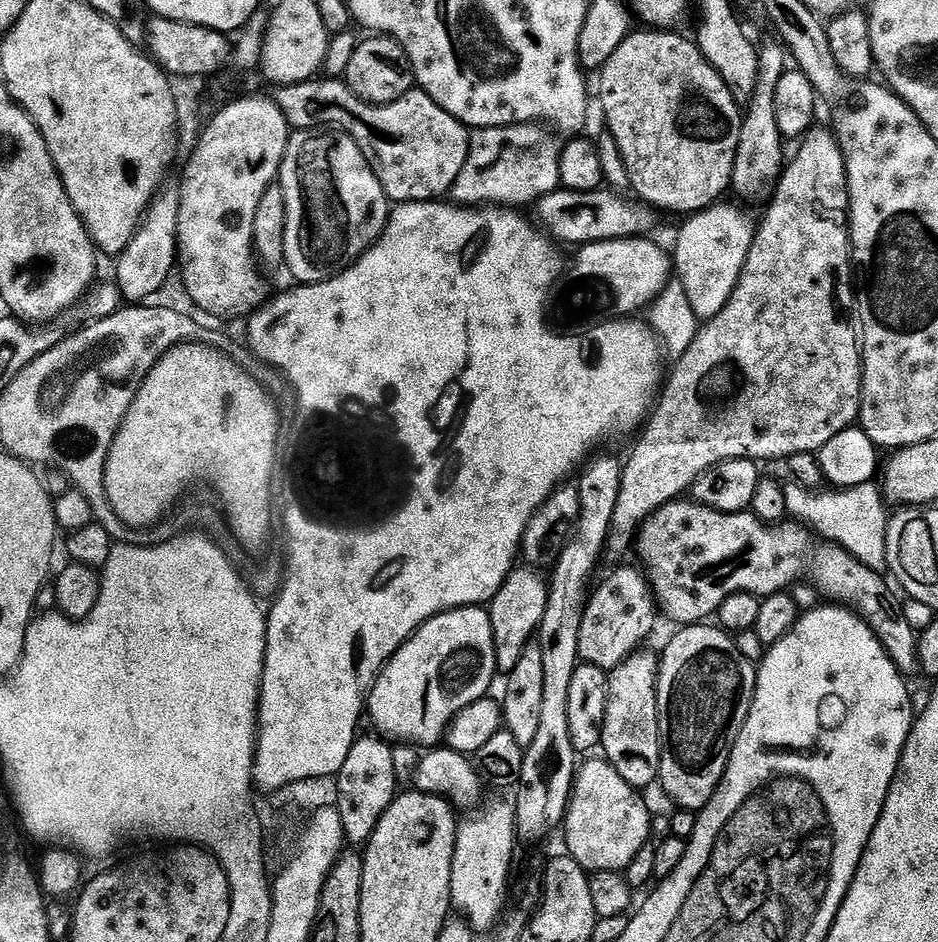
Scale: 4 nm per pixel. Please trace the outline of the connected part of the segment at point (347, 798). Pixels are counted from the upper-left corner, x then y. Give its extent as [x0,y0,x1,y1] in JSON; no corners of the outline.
[336,735,398,844]

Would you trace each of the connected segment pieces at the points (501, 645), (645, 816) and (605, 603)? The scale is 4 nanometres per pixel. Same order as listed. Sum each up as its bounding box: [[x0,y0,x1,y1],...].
[[490,567,550,674],[562,758,652,874],[578,568,658,670]]

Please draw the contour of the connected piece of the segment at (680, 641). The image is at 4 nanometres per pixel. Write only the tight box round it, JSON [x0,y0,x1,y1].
[658,622,757,810]

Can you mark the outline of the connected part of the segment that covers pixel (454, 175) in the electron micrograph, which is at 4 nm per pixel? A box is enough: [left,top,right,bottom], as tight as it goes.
[278,78,470,204]

